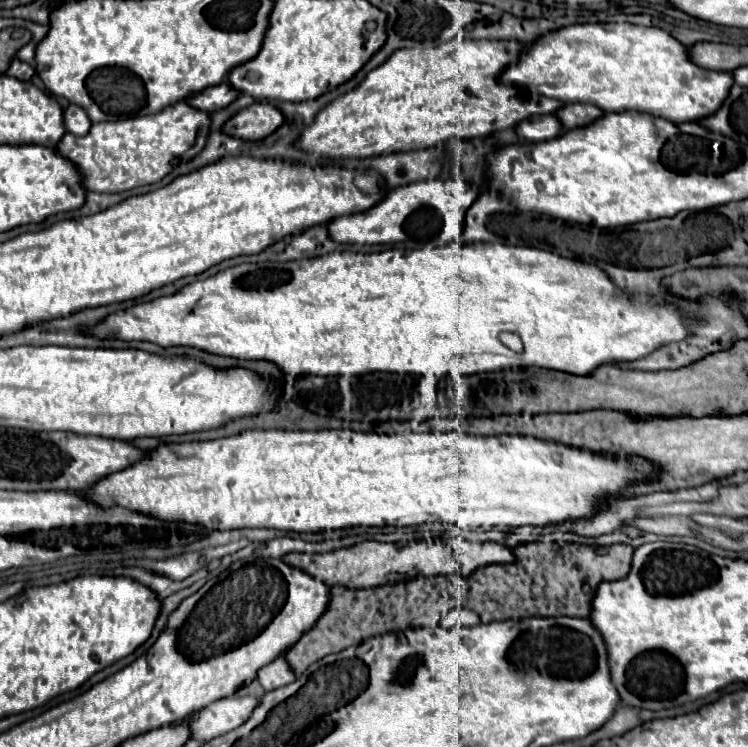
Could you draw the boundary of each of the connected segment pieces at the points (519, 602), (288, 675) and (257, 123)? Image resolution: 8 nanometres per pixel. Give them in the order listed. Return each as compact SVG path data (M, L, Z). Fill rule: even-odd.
M529 542L513 548L513 554L515 562L483 566L467 578L469 592L461 597L461 607L479 614L483 622L533 616L587 618L597 584L601 580L619 580L627 576L633 548L627 544L613 544L607 548L565 544L551 550L543 542Z
M279 656L275 658L273 662L269 662L267 666L263 666L257 674L257 680L261 682L261 686L269 692L269 690L275 690L275 688L281 688L289 682L295 680L295 674L293 670L289 668L285 656Z
M255 102L249 108L243 108L235 116L231 116L223 124L221 132L241 140L263 140L273 130L277 130L281 122L283 116L273 104Z

